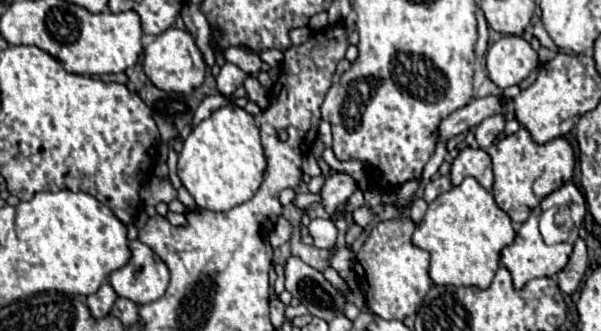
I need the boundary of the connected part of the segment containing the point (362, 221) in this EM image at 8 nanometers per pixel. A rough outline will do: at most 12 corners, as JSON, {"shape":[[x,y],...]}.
{"shape":[[369,206],[353,212],[353,221],[367,227],[376,215]]}

